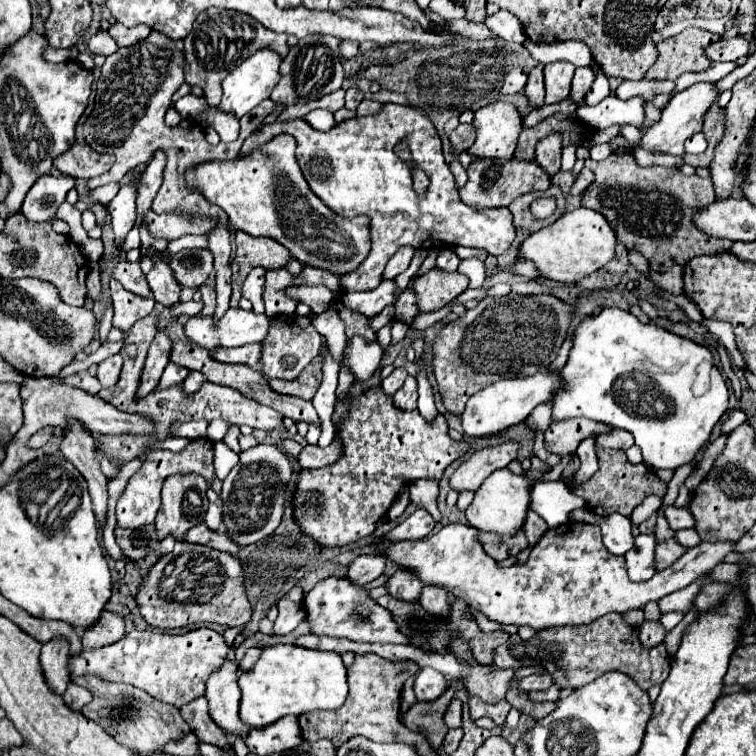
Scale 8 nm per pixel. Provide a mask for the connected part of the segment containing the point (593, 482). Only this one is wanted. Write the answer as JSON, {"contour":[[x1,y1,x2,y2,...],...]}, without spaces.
{"contour":[[596,449,598,451,598,461,600,467,580,487,574,489,578,497,584,497,588,503,588,509,596,515,608,515,608,513,620,513,620,515,630,515,636,505,644,501,650,493,664,497,666,485,658,479,658,475,652,469,646,469,644,465,630,465,624,451,612,451,612,449]]}

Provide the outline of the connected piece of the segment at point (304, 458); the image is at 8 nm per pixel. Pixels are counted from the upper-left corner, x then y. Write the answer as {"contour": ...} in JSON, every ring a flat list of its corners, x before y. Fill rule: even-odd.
{"contour":[[334,439,326,449,320,449,316,445,308,445,298,455,298,461,304,469,320,469,326,465,332,465,342,457,342,445,340,439]]}

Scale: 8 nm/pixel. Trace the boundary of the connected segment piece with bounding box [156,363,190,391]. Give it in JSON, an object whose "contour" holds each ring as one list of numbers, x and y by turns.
{"contour":[[170,363,166,369,164,369,164,375,162,375,162,379,160,379,160,383,158,383,158,391,162,391,162,389,170,389,170,387,174,387,174,385,180,385,186,377,188,377,188,369,182,369,182,367,178,367,178,365,174,365,174,363]]}

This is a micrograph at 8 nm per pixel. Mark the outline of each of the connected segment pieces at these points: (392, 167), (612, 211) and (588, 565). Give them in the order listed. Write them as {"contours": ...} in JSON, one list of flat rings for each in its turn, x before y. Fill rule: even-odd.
{"contours":[[[386,103,378,115,356,117,334,125,330,131,316,131,304,119,294,119,286,123,270,123,254,131,242,145,242,155,250,155,254,145,272,141,272,137,288,133,296,139,296,159,310,185,310,189,338,215,356,217,368,215,372,219,372,249,366,261,348,275,334,275,322,269,304,267,302,275,294,277,296,283,304,285,326,285,336,299,350,291,370,291,380,285,382,271,390,257,404,245,414,249,434,249,434,247,472,247,486,249,490,255,502,255,514,241,516,229,512,225,510,209,482,209,474,211,464,205,458,197,454,185,454,175,444,161,440,137,430,123,428,115,416,107,402,107],[404,141,410,147,414,165,418,165,430,179,424,195,412,189,410,167,402,163,394,147]],[[614,151,604,161,586,159,584,167,592,169,596,179,584,191,582,205,602,213,606,221,612,223,612,229,616,229,618,241,624,243,628,251,634,249,642,253,652,271,664,273,672,265,686,265,696,255,730,251,732,241,710,237,698,231,694,223,694,211,714,201,712,179,698,175,686,177,676,167,640,167,632,151]],[[568,521,566,525,548,529,532,547,524,565,506,569,500,569,484,553,482,545,474,539,476,533,470,525,454,523,418,541,388,541,386,537,378,537,372,545,400,569,418,575,424,585,446,589,446,593,462,599,470,609,478,609,490,621,516,627,528,625,536,631,562,625,588,625,612,611,628,613,642,609,648,601,658,601,672,591,684,589,696,577,706,575,734,547,730,541,700,543,688,549,668,569,658,571,650,581,634,583,628,579,626,561,604,549,598,525]]]}

